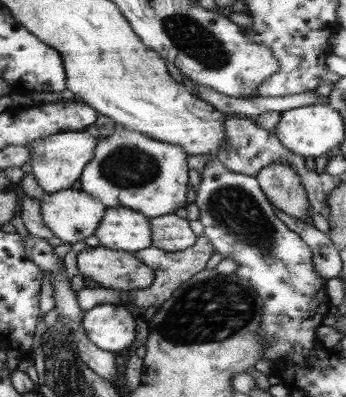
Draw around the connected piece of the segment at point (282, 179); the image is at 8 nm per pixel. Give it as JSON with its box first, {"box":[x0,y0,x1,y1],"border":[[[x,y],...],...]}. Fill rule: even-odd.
{"box":[255,158,312,223],"border":[[[281,158],[266,165],[259,170],[255,179],[260,180],[268,199],[279,210],[303,223],[306,223],[308,218],[311,219],[312,213],[308,212],[310,203],[306,189],[301,183],[299,174],[288,164],[287,160]],[[307,214],[310,214],[310,217],[306,217]]]}

